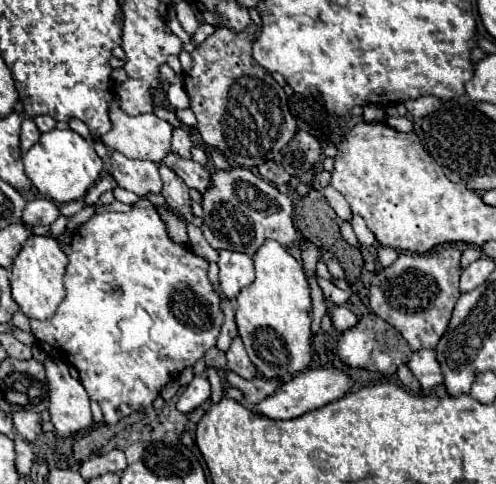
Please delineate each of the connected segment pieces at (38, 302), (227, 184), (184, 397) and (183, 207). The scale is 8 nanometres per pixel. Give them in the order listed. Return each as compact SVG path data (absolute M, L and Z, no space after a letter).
M34 235L26 241L18 257L14 259L12 265L12 277L10 277L10 287L12 287L12 297L18 303L20 311L28 319L52 319L56 313L58 305L62 303L66 291L64 291L64 271L66 271L68 259L64 251L58 247L58 243L48 237L48 235Z
M234 167L232 171L214 171L212 187L202 197L202 233L214 249L240 251L252 257L268 239L278 241L284 249L298 245L298 233L292 221L292 199L250 169Z
M196 375L192 379L192 383L184 389L184 393L180 395L178 399L178 411L182 413L190 413L194 411L196 407L204 405L206 401L210 399L210 383L208 383L208 377L206 375Z
M160 165L160 177L164 181L162 187L162 197L166 199L166 205L170 211L174 211L176 215L180 215L186 223L192 223L194 215L190 209L190 189L188 185L176 175L174 169Z

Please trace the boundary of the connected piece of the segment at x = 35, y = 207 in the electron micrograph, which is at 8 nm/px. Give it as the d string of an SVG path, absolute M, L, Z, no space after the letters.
M48 199L28 201L22 211L22 221L28 225L52 225L58 219L58 205Z

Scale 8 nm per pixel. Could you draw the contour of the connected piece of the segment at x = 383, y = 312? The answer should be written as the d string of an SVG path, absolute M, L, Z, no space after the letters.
M452 243L424 255L410 255L402 251L390 267L374 273L370 283L370 307L378 317L402 333L412 351L434 349L446 331L452 309L460 297L458 281L464 271L460 267L460 257L462 249Z

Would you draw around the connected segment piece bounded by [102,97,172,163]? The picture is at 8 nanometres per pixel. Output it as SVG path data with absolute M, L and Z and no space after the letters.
M118 97L112 103L110 119L112 119L112 129L108 131L108 135L102 135L102 143L108 145L110 149L120 151L128 159L154 161L154 163L162 163L162 159L168 155L170 141L172 141L172 127L164 119L158 119L154 113L144 113L144 115L138 115L138 117L130 117L120 109Z

